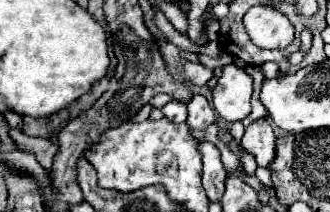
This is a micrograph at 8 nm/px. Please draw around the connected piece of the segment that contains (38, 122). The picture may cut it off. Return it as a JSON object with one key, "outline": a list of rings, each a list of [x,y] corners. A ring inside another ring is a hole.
{"outline":[[[68,109],[52,115],[52,117],[46,117],[46,119],[32,119],[32,117],[24,117],[24,133],[26,135],[32,135],[32,137],[44,137],[44,139],[52,139],[54,137],[54,131],[66,123],[70,117]]]}

